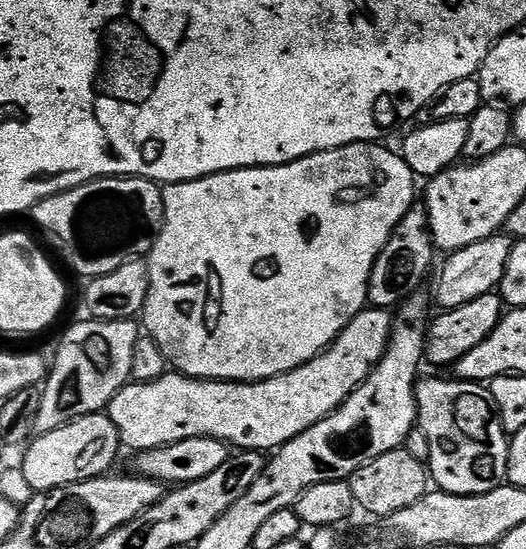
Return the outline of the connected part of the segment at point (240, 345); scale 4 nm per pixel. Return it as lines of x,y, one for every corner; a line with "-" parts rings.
360,141
359,143
351,143
347,147
307,155
303,159
292,161
286,165
263,165
259,169
232,169
226,173
213,173
209,177
200,177
197,181
174,181
164,186
165,222
161,225
161,234
155,239
153,250
147,254
149,290
147,291
147,299
143,310
143,318
145,317
143,329
151,339
155,339
155,343
159,343
159,351
163,351
163,355
169,360
170,366
176,372
184,373
186,377
198,377
200,381
248,381
252,383
254,381
266,381
272,377
282,377
287,371
315,359
323,350
328,349
329,344
347,327
347,323
351,323
351,319
355,319
355,315
359,315
361,310
366,308
369,296
369,276
373,270
375,259
383,251
383,247
387,247
387,239
391,239
395,227
399,227
403,215
407,215
407,211
414,208
416,201
413,200
416,197
418,200
419,197
419,189
417,193
418,182
413,176
411,167
407,167
407,163
401,157
400,152
393,150
392,153
391,150
384,149
383,146
384,144
372,141

